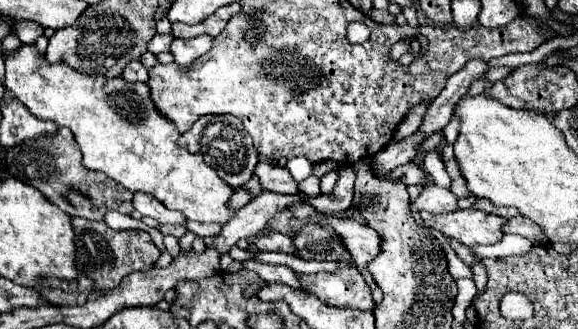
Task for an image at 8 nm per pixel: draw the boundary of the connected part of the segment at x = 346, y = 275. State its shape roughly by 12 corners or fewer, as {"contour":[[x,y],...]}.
{"contour":[[356,268],[300,276],[328,306],[364,312],[376,308]]}

